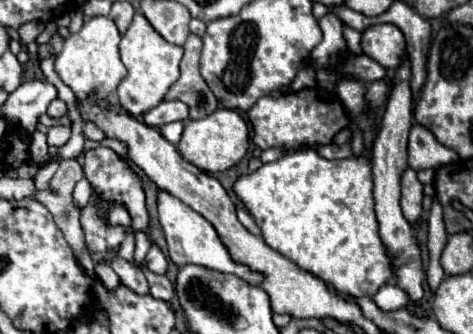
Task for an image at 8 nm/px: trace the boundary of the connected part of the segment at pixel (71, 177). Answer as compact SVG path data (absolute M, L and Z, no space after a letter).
M63 159L63 161L59 161L59 169L55 171L55 175L53 175L51 181L49 181L49 189L43 189L43 191L37 189L37 191L33 193L33 199L39 201L41 205L45 205L45 207L49 209L49 213L53 215L57 227L63 231L67 243L71 245L73 255L75 255L77 263L83 267L83 271L85 271L89 277L97 277L97 275L95 275L95 263L91 261L91 257L89 257L89 253L87 253L87 249L85 249L83 229L81 229L81 225L79 225L79 209L77 209L77 205L73 203L73 187L75 187L75 183L77 183L81 177L83 177L83 169L81 169L79 159Z

